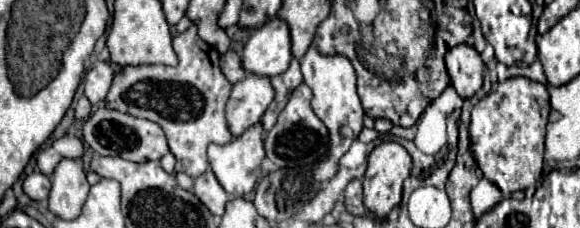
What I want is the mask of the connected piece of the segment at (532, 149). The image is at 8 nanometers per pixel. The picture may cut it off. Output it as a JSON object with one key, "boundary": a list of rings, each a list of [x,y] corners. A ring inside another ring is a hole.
{"boundary":[[[517,76],[501,82],[497,90],[485,96],[471,112],[471,152],[483,176],[503,192],[517,192],[535,186],[543,172],[545,126],[549,118],[547,86]]]}

